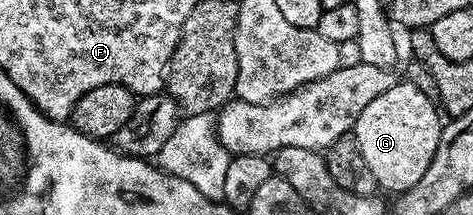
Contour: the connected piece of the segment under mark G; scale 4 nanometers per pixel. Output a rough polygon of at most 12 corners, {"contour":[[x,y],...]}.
{"contour":[[403,80],[353,137],[382,191],[425,176],[443,119]]}

